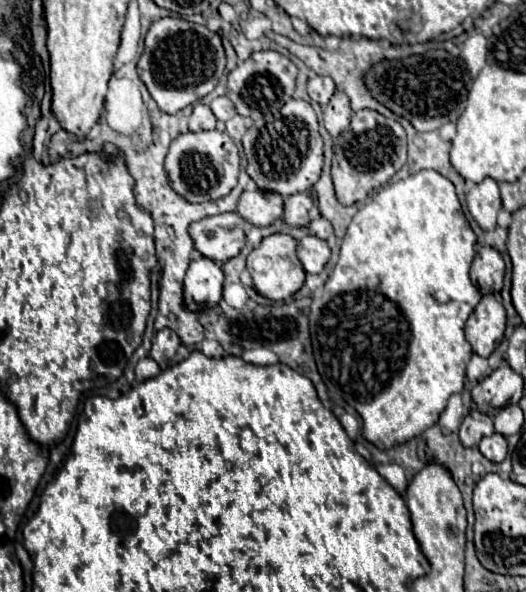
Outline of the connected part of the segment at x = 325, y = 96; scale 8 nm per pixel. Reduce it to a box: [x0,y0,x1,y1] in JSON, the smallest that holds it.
[307,75,335,107]

